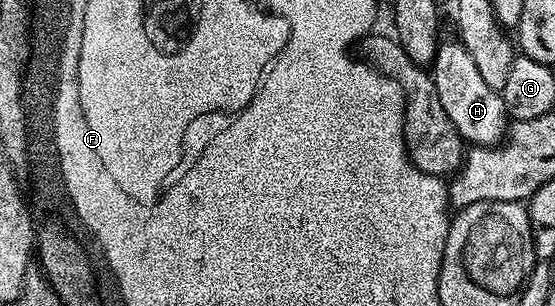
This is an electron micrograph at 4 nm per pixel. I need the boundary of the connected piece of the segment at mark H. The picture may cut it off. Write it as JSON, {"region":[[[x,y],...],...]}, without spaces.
{"region":[[[445,39],[439,43],[429,67],[440,106],[447,112],[447,117],[455,124],[464,142],[471,145],[498,144],[507,131],[505,102],[496,90],[484,82],[483,75],[476,69],[476,64],[467,49],[460,41],[452,40]]]}

